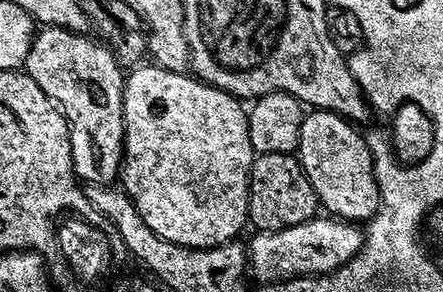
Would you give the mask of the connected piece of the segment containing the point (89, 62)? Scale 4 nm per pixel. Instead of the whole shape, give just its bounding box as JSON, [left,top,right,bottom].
[23,27,125,182]

